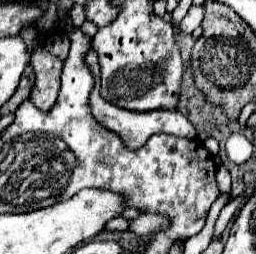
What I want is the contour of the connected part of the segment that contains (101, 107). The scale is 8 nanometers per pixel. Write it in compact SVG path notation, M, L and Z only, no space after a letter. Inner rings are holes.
M90 45L90 49L88 49L84 61L86 61L88 69L92 69L92 77L94 77L94 87L92 87L92 93L90 93L90 109L92 109L92 117L94 117L96 123L100 123L104 129L112 129L116 135L120 135L120 139L124 141L124 145L126 145L128 149L138 149L138 147L142 147L142 145L148 141L148 137L152 137L154 133L168 133L168 135L188 137L188 139L196 139L196 137L198 137L194 125L192 125L180 111L164 111L164 109L158 109L158 111L148 111L148 113L132 113L132 111L128 111L128 109L120 109L120 107L112 105L112 103L104 101L104 99L100 97L100 65L98 65L98 57L96 57L96 51L92 49L92 45Z

